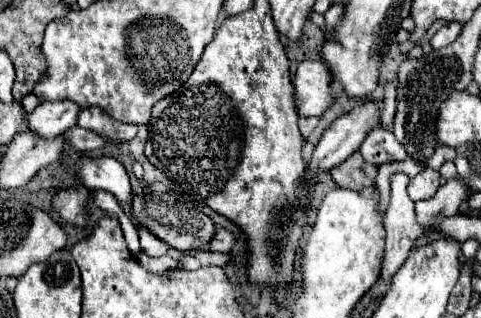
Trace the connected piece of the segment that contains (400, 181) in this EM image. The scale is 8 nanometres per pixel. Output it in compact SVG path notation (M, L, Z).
M393 174L391 176L391 204L385 212L385 256L381 266L381 278L391 280L397 268L407 258L407 252L413 248L415 238L423 236L421 228L415 220L415 204L407 196L407 182L409 178L405 174Z

